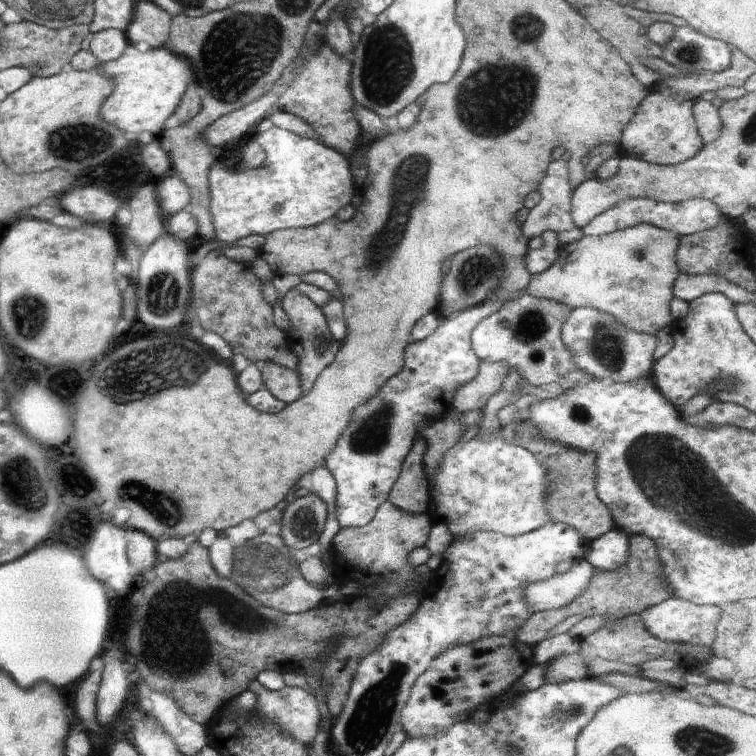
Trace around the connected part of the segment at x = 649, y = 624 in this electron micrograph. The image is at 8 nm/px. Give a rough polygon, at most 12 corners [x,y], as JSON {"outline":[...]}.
{"outline":[[672,596],[645,610],[648,634],[714,645],[720,607]]}

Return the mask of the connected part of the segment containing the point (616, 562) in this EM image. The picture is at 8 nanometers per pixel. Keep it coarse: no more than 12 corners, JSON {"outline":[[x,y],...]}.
{"outline":[[615,528],[588,542],[584,560],[616,571],[628,561],[629,538]]}

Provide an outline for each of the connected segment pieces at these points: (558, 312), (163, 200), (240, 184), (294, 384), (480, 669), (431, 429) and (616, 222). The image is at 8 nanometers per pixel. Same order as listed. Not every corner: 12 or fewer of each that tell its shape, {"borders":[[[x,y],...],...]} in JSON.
{"borders":[[[526,292],[471,333],[480,361],[534,386],[590,380],[561,340],[565,305]],[[178,176],[162,178],[156,192],[162,216],[172,217],[190,202]],[[272,126],[266,160],[212,168],[224,244],[308,228],[350,204],[350,160]],[[259,366],[264,387],[286,404],[303,396],[296,371]],[[514,636],[447,649],[400,714],[408,739],[512,689],[534,666]],[[456,412],[427,425],[419,437],[428,442],[425,470],[430,492],[433,471],[443,453],[464,433]],[[639,197],[607,209],[584,227],[601,236],[647,223],[668,233],[717,226],[705,199],[676,203]]]}

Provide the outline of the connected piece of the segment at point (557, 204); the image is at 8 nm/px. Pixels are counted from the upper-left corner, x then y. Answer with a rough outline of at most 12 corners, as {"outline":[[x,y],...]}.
{"outline":[[550,162],[540,202],[521,226],[526,239],[575,226],[567,162]]}

